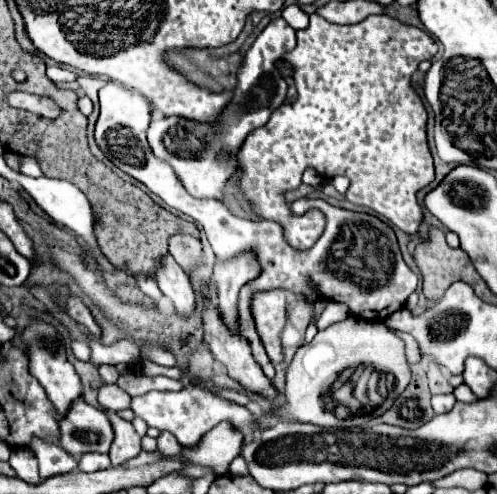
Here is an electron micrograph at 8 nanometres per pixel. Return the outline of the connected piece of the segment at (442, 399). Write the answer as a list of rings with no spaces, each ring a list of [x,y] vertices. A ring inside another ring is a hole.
[[[441,394],[441,396],[433,396],[433,398],[431,398],[431,406],[433,406],[433,412],[435,412],[435,414],[449,412],[455,402],[457,402],[457,400],[455,400],[453,394]]]

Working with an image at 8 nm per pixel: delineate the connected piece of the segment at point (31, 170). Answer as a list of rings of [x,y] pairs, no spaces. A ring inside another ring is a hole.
[[[19,156],[21,158],[21,166],[19,166],[19,172],[25,174],[25,176],[33,176],[33,178],[39,178],[43,176],[41,170],[39,170],[39,162],[35,156]]]

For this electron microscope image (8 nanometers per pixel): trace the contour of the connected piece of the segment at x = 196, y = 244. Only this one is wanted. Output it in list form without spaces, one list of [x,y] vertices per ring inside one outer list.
[[[173,234],[169,238],[169,254],[189,274],[201,260],[201,242],[187,234]]]

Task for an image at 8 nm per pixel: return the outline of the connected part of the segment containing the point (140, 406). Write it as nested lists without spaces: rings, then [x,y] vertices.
[[[185,384],[185,388],[181,392],[147,392],[143,396],[133,396],[131,410],[135,412],[135,416],[143,418],[149,426],[171,432],[177,438],[177,442],[185,448],[195,446],[221,420],[229,420],[237,428],[241,428],[241,432],[245,434],[245,442],[253,440],[253,434],[255,434],[255,420],[247,408],[227,402],[193,384]]]

